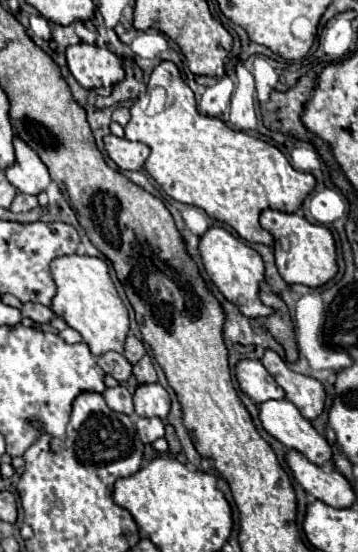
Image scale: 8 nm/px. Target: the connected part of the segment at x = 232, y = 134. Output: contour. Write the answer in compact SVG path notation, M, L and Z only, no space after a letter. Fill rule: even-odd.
M162 61L150 75L148 89L164 87L168 93L166 111L148 117L138 103L132 105L130 121L124 127L128 141L140 141L150 147L150 157L146 159L146 171L150 177L158 181L158 185L176 201L194 205L204 209L212 219L218 219L222 223L228 223L244 241L248 243L262 243L272 245L274 237L262 229L260 225L260 213L264 209L278 209L286 213L296 213L302 207L302 201L306 195L310 195L316 187L316 179L310 173L296 171L288 159L282 155L282 151L270 143L244 133L230 129L222 119L218 117L206 117L196 111L196 101L192 89L182 81L178 67L172 61Z

